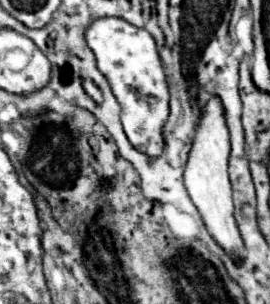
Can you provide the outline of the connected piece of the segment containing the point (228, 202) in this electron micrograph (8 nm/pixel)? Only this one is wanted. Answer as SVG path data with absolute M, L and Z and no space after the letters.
M212 97L206 103L196 123L192 149L188 153L188 163L184 169L184 185L188 189L192 203L200 211L208 233L226 251L226 255L238 263L240 261L238 249L244 247L244 243L242 243L242 235L234 219L232 189L230 189L230 179L228 179L228 157L230 157L230 133L228 133L226 119L224 119L224 107L218 97Z

